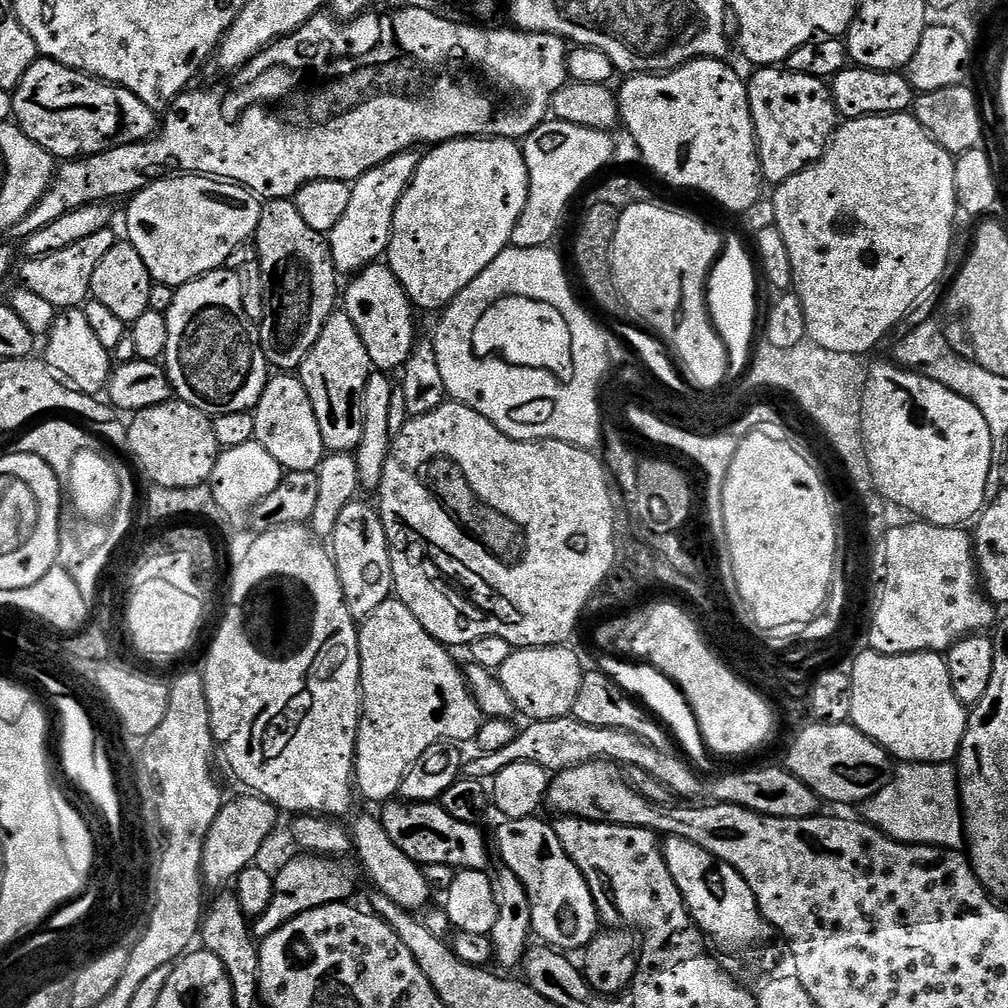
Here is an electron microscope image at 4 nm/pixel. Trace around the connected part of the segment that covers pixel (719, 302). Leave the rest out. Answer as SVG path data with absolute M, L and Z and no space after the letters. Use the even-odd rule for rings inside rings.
M736 236L725 239L722 251L708 277L708 314L716 326L716 333L723 338L724 345L728 348L728 370L732 374L740 371L743 373L749 367L750 353L754 348L752 335L755 332L757 335L758 332L756 276L758 280L758 272L749 249L747 252L743 242Z

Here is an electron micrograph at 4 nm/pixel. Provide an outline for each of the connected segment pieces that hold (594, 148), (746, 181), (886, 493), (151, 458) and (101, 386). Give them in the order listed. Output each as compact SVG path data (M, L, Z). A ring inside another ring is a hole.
M545 119L522 141L524 161L528 167L528 201L518 226L514 226L511 247L543 248L553 243L560 219L572 200L572 195L608 164L612 156L612 140L607 131L598 128L583 128L565 120Z
M705 58L702 60L692 60L689 64L683 64L673 72L661 72L659 74L632 74L621 88L618 88L618 103L620 105L620 118L623 127L628 127L628 132L632 135L632 140L636 143L636 148L640 151L640 156L665 180L668 184L673 184L676 188L693 188L696 192L701 192L704 196L709 196L716 204L721 204L728 212L748 212L756 204L756 199L760 196L760 153L756 147L756 128L752 125L752 111L748 101L748 85L732 68L724 65L725 61L720 58Z
M895 362L887 363L876 364L873 368L871 365L867 369L864 393L860 399L860 421L864 435L864 449L877 492L885 500L896 502L899 506L910 510L910 513L916 516L917 521L926 524L942 526L943 528L958 528L967 525L967 520L969 522L975 521L986 507L986 478L990 474L990 462L992 461L992 435L990 434L990 426L986 426L986 418L982 418L982 410L978 410L978 406L974 406L974 402L966 402L966 398L954 394L954 390L950 390L930 378L919 376L917 372L910 372Z
M173 398L135 413L128 427L127 455L132 455L149 485L168 488L186 488L207 485L212 478L216 460L221 454L218 438L214 438L213 417Z
M83 307L63 309L46 337L46 343L42 359L59 379L87 396L99 397L107 389L114 367L113 353L108 352L106 346L98 342L94 330L90 330Z

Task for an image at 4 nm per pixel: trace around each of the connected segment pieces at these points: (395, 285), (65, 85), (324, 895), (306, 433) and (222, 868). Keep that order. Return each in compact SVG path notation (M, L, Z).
M384 262L369 264L349 280L352 281L348 289L342 292L342 308L348 313L350 322L354 322L354 330L358 330L358 338L362 338L366 354L370 354L373 369L389 374L395 373L395 368L396 371L403 369L418 339L416 320L412 317L414 305L406 290Z
M37 58L30 70L26 70L22 82L18 82L12 92L12 114L15 123L31 140L64 162L150 140L158 131L157 109L146 106L146 102L130 90L119 88L117 84L106 84L85 72L67 68L47 58Z
M296 854L289 864L284 864L280 869L275 869L272 881L274 882L274 898L270 898L270 906L261 916L255 917L251 925L253 937L263 938L274 934L286 922L298 918L298 914L306 914L318 906L339 904L351 901L356 892L356 883L359 882L362 872L355 863L344 864L343 859L317 856L315 854Z
M276 374L269 379L254 409L254 430L254 439L270 450L274 462L281 464L285 472L314 472L324 461L326 449L322 430L318 427L310 394L306 394L306 386L302 386L299 375Z
M243 795L237 800L229 799L225 803L220 809L218 818L214 818L214 826L210 826L210 834L206 834L202 850L202 870L205 885L209 889L223 889L231 885L242 870L253 867L257 863L256 855L263 850L268 835L276 828L278 809L270 801L263 800L261 796Z

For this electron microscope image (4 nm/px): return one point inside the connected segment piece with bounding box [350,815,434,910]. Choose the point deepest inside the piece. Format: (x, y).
(402, 880)

